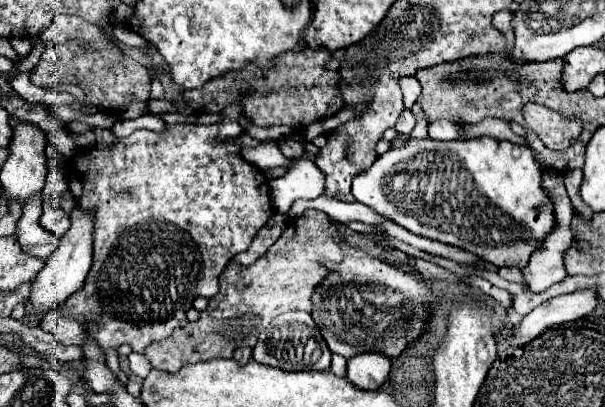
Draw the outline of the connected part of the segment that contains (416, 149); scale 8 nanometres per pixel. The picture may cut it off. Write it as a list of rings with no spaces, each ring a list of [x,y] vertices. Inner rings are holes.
[[[492,137],[466,141],[422,139],[410,141],[398,149],[390,149],[374,161],[370,171],[354,177],[352,195],[356,201],[372,207],[412,233],[472,251],[496,267],[512,265],[524,269],[526,263],[530,263],[530,257],[542,249],[546,237],[556,229],[554,201],[542,187],[542,171],[534,161],[532,151],[528,147]],[[462,167],[466,175],[470,175],[472,183],[462,183]]]

